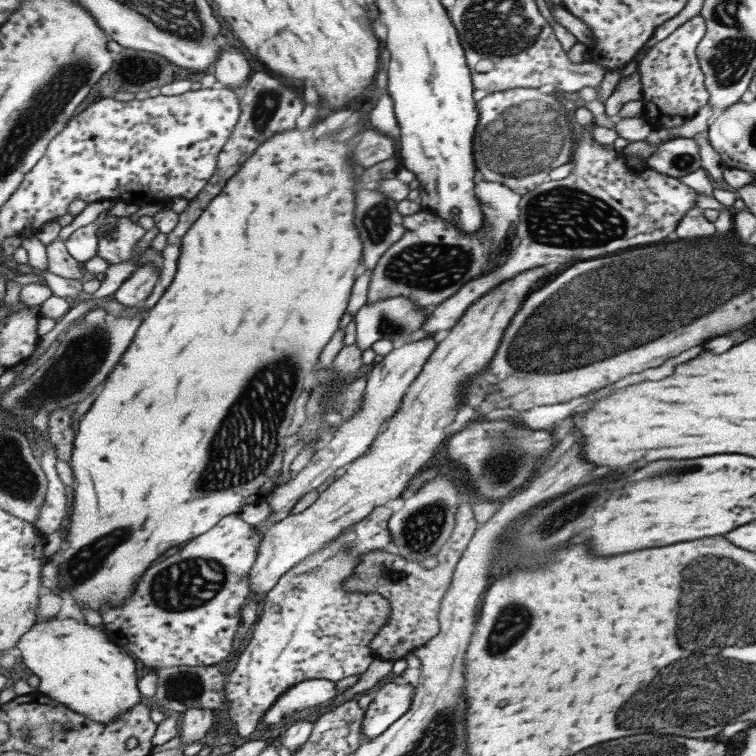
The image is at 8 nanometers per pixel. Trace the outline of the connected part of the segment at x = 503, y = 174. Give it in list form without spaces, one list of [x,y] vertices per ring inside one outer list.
[[[540,88],[492,91],[477,105],[481,118],[474,138],[474,155],[480,178],[500,182],[524,195],[543,183],[551,182],[551,170],[572,162],[580,128],[575,123],[572,105],[554,95],[553,91],[544,92]]]

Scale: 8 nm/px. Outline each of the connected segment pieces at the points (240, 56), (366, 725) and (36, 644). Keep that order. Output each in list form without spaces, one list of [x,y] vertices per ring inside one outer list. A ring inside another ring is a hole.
[[[225,48],[223,58],[218,58],[216,62],[214,74],[217,85],[241,87],[251,78],[251,66],[243,52]]]
[[[397,680],[379,690],[367,710],[367,718],[363,720],[364,743],[382,737],[404,714],[409,713],[414,702],[415,688],[413,684]]]
[[[52,618],[51,620],[40,622],[22,636],[17,646],[17,655],[21,662],[25,664],[37,677],[41,678],[41,692],[49,694],[57,702],[63,702],[67,708],[74,712],[83,714],[85,718],[99,722],[99,724],[115,724],[119,718],[123,718],[123,713],[129,713],[141,703],[145,703],[137,682],[137,664],[135,660],[127,654],[126,649],[119,646],[112,635],[100,628],[91,627],[89,623],[81,623],[75,618]]]

